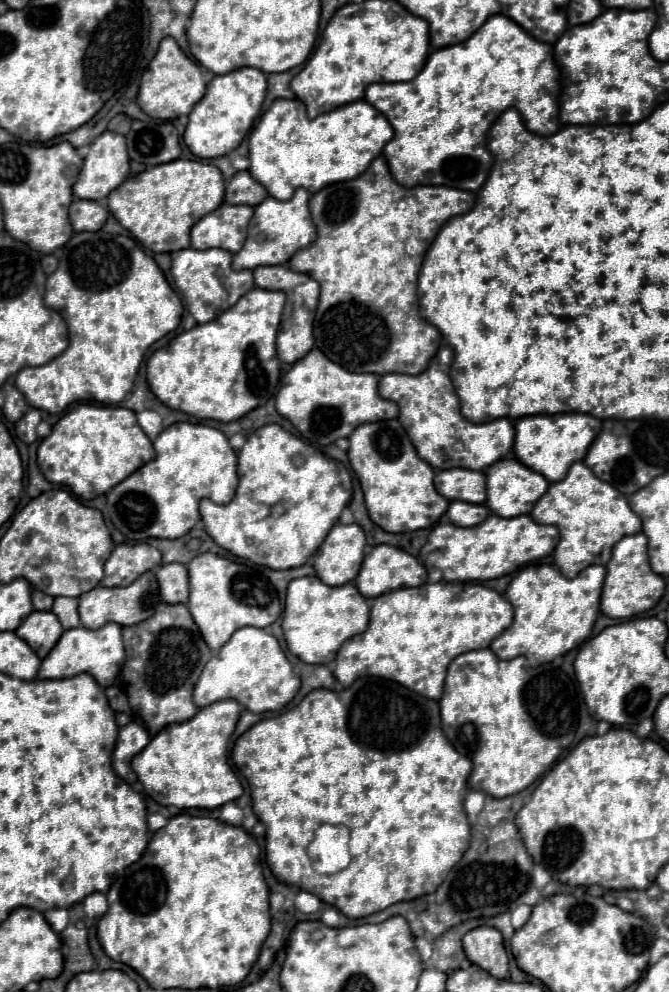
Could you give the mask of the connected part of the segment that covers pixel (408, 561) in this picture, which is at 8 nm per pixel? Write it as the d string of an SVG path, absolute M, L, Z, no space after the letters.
M376 545L354 579L354 585L366 599L422 583L426 583L426 567L410 553L390 545Z

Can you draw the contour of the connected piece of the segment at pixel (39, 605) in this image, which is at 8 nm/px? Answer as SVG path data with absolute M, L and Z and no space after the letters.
M32 591L32 603L34 603L36 611L50 611L54 599L42 591Z

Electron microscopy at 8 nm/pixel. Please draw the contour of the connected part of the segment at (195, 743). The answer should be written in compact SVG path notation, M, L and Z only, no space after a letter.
M234 699L212 703L210 707L202 707L194 719L186 723L174 723L170 727L164 727L134 759L132 769L138 775L138 781L144 785L146 795L156 799L160 805L174 805L178 809L216 809L224 805L226 801L236 801L242 795L240 779L234 775L230 763L228 763L228 743L230 735L234 733L236 721L240 717L240 705Z

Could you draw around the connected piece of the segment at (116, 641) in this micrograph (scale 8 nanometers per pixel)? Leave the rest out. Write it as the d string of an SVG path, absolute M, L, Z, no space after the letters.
M106 623L104 627L90 631L84 627L76 627L70 631L64 631L50 655L40 665L38 679L64 679L74 677L80 673L88 673L96 679L100 687L110 687L124 663L124 643L118 623Z

